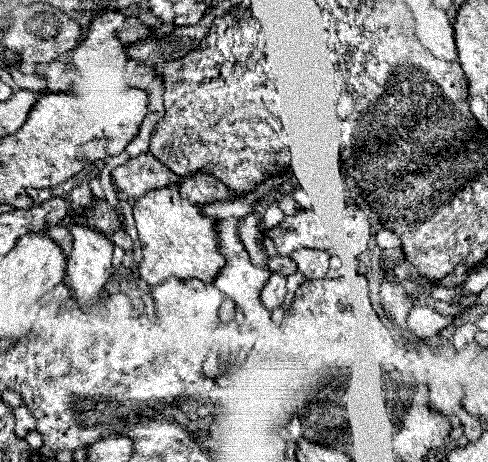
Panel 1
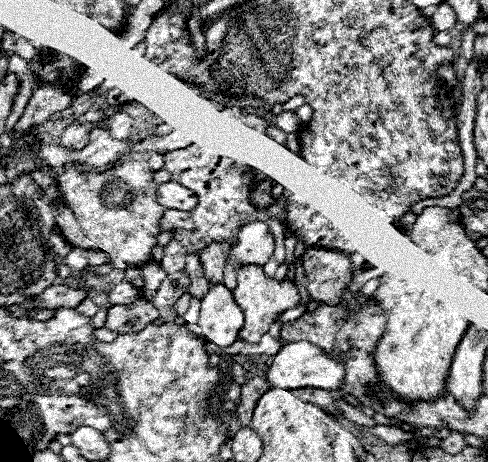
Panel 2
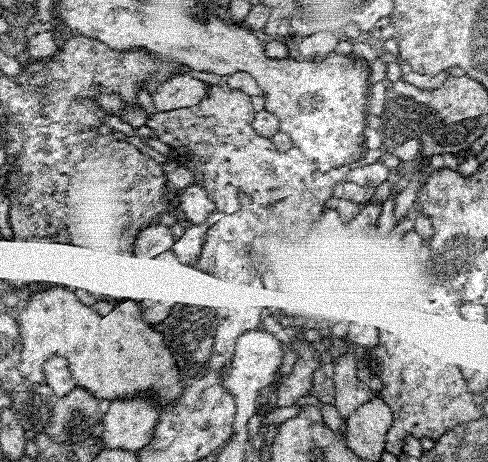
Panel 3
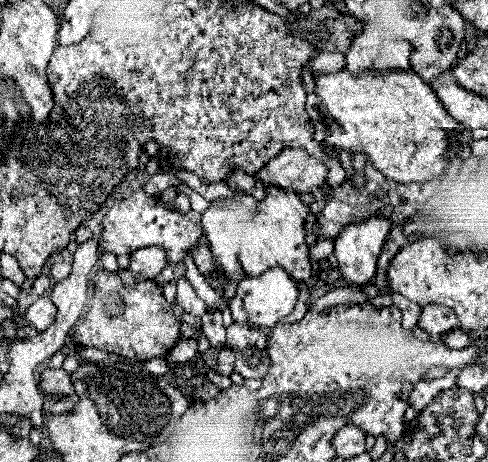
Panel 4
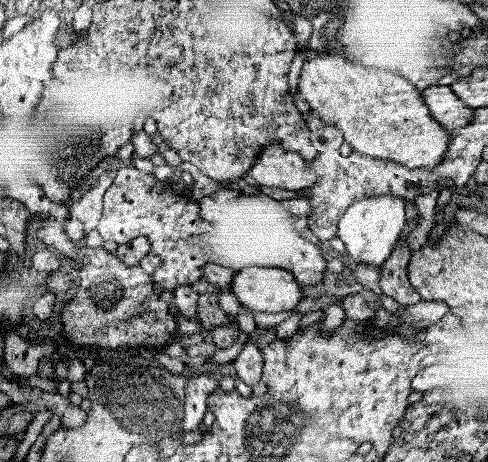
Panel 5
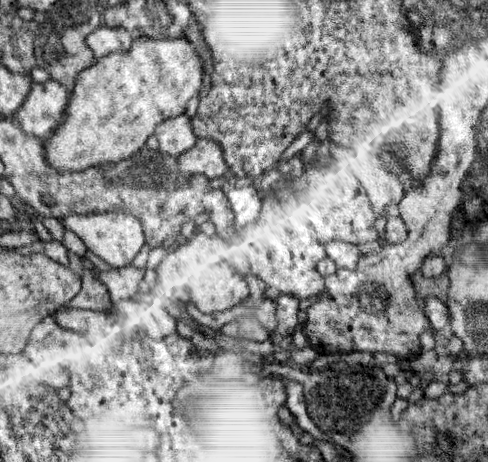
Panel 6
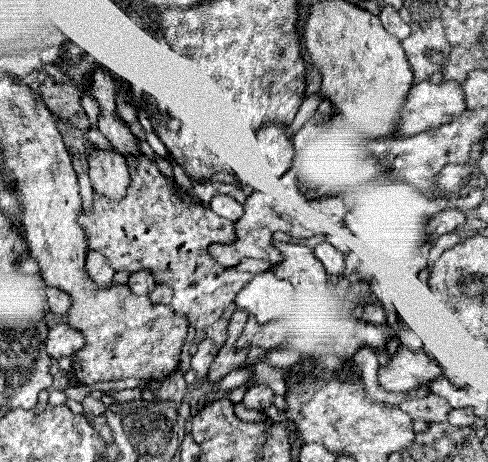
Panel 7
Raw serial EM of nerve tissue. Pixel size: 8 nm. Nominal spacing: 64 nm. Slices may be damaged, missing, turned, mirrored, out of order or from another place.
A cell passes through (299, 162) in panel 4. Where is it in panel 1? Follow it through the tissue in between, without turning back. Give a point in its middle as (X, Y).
(143, 172)

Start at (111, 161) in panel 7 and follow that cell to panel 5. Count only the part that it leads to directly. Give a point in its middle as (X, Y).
(87, 211)

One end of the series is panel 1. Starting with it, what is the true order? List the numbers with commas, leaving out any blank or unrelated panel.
1, 4, 2, 5, 6, 3, 7

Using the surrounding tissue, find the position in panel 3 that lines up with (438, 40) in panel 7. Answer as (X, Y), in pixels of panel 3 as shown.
(64, 425)

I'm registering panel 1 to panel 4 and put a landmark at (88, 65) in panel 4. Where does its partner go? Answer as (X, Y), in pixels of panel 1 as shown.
(422, 68)

